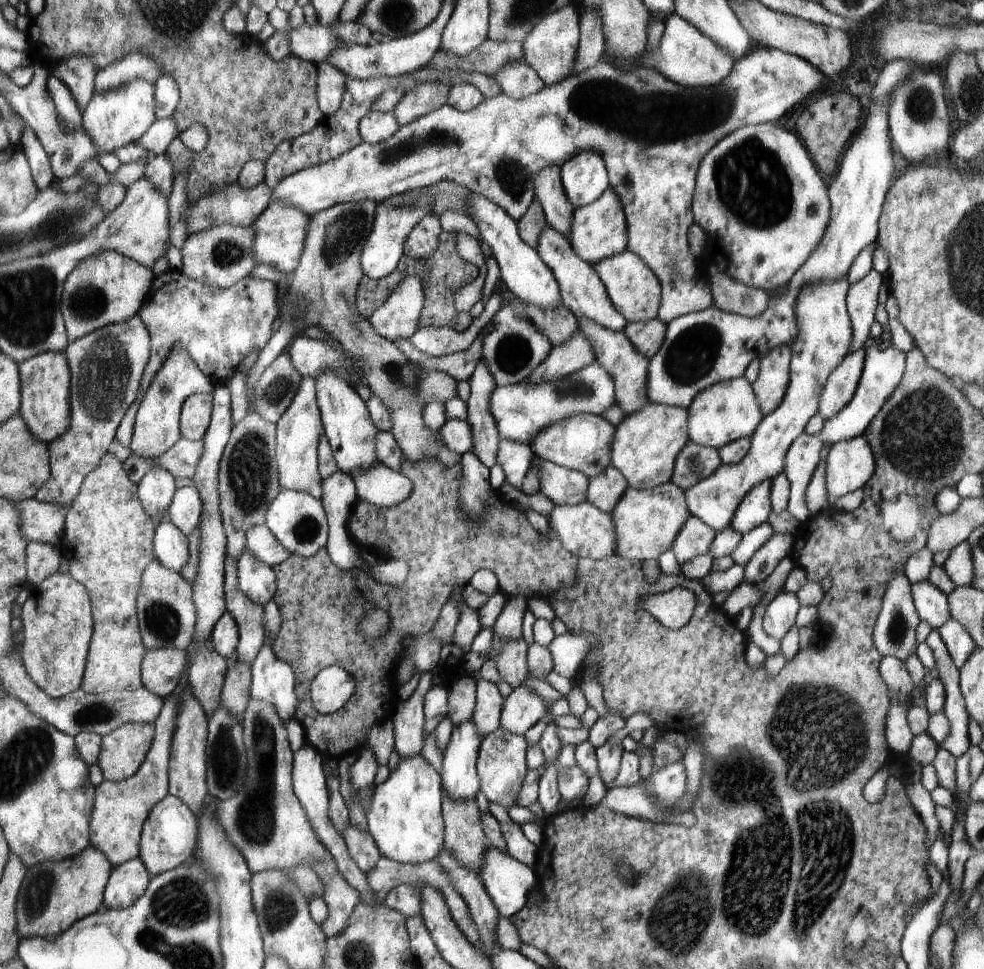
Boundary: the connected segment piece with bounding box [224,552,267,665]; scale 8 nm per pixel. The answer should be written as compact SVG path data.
M226 552L226 556L224 556L224 602L226 610L234 617L239 630L239 641L234 659L251 665L256 660L260 648L267 643L264 626L264 606L252 602L238 588L236 563L237 561L234 558L230 558L228 552Z

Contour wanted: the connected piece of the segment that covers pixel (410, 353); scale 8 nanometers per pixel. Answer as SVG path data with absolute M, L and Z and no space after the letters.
M488 324L480 331L473 343L468 349L442 357L431 357L422 355L420 350L410 344L409 339L400 338L394 340L392 344L402 350L402 354L408 358L411 363L422 367L423 370L438 370L448 374L454 380L470 380L480 356L482 354L482 334L488 332Z

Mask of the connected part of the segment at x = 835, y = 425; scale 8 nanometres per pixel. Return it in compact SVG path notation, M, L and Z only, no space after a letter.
M890 343L866 348L866 362L854 398L836 416L825 421L823 429L818 433L822 444L831 444L830 448L833 448L834 444L838 444L838 442L862 436L874 415L882 408L884 402L888 400L892 391L901 381L905 370L905 360L906 353Z

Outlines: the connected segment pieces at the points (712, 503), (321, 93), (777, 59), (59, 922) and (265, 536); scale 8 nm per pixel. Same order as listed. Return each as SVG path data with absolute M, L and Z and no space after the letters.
M846 276L838 282L822 280L804 284L796 298L798 336L791 348L789 385L784 400L774 412L763 417L751 436L750 452L740 464L722 465L712 476L684 490L690 517L696 517L712 530L720 532L730 525L738 505L756 484L782 474L790 445L803 433L810 417L819 410L820 393L828 376L851 353L852 326L846 304L848 289Z
M319 63L318 70L316 89L318 108L324 114L324 118L328 118L336 114L340 108L347 76L338 68L326 63Z
M760 46L755 47L751 52L748 52L744 58L740 58L740 60L736 61L728 78L722 80L720 85L714 87L708 86L708 88L688 88L685 85L676 84L676 82L668 80L662 73L654 69L644 68L642 66L632 67L630 70L620 70L620 68L614 68L611 64L601 62L600 64L596 64L596 66L592 66L592 70L588 68L586 72L582 72L582 74L578 74L578 76L569 76L558 84L545 86L538 94L530 95L523 99L510 98L510 96L500 93L498 96L492 98L484 98L476 109L467 113L460 112L448 104L441 106L425 114L422 118L418 118L406 126L399 127L396 134L393 134L392 138L388 138L388 140L384 142L379 142L378 144L362 142L358 144L358 146L354 146L352 150L348 150L346 154L342 154L340 158L336 157L334 160L324 162L324 164L305 168L292 176L288 176L288 178L284 178L274 190L271 190L272 200L286 202L288 206L294 206L294 208L302 210L306 216L313 217L316 213L322 210L325 211L327 208L332 208L336 205L362 202L362 200L370 200L370 202L378 203L385 201L391 196L404 194L404 192L408 192L409 190L424 188L430 184L439 183L440 181L452 181L472 190L472 192L476 192L476 194L482 194L484 198L488 198L488 200L500 206L510 218L518 221L524 216L530 203L535 199L534 178L538 176L540 170L543 170L546 166L564 166L564 162L568 162L569 158L572 158L573 155L580 151L598 152L604 159L606 170L608 170L608 182L610 183L608 190L612 190L612 192L620 198L620 204L622 204L622 212L624 212L624 218L626 218L626 232L628 232L626 250L632 252L632 254L636 254L636 256L640 256L640 258L648 264L648 268L658 277L662 290L661 305L657 318L664 322L664 324L668 324L675 318L688 313L700 312L714 305L711 285L708 283L705 270L701 275L701 271L699 271L697 267L698 261L695 256L692 256L692 254L688 252L688 250L690 250L690 248L688 248L688 228L695 224L691 204L696 186L696 172L698 172L698 166L700 166L702 158L704 158L722 138L726 138L728 134L732 134L732 132L736 132L736 130L744 128L744 126L776 123L792 106L804 102L804 100L810 98L816 90L820 90L820 88L824 86L824 82L826 82L824 75L825 74L820 72L815 66L806 62L806 60L802 60L802 58L798 58L796 55L788 54L781 50L776 50L775 48Z
M90 845L74 858L66 858L60 862L44 859L44 862L27 868L16 898L18 938L54 940L56 936L70 930L74 922L102 910L103 894L112 869L108 858L98 848Z
M266 525L252 528L246 532L245 548L260 562L272 567L284 562L291 553L274 538Z

